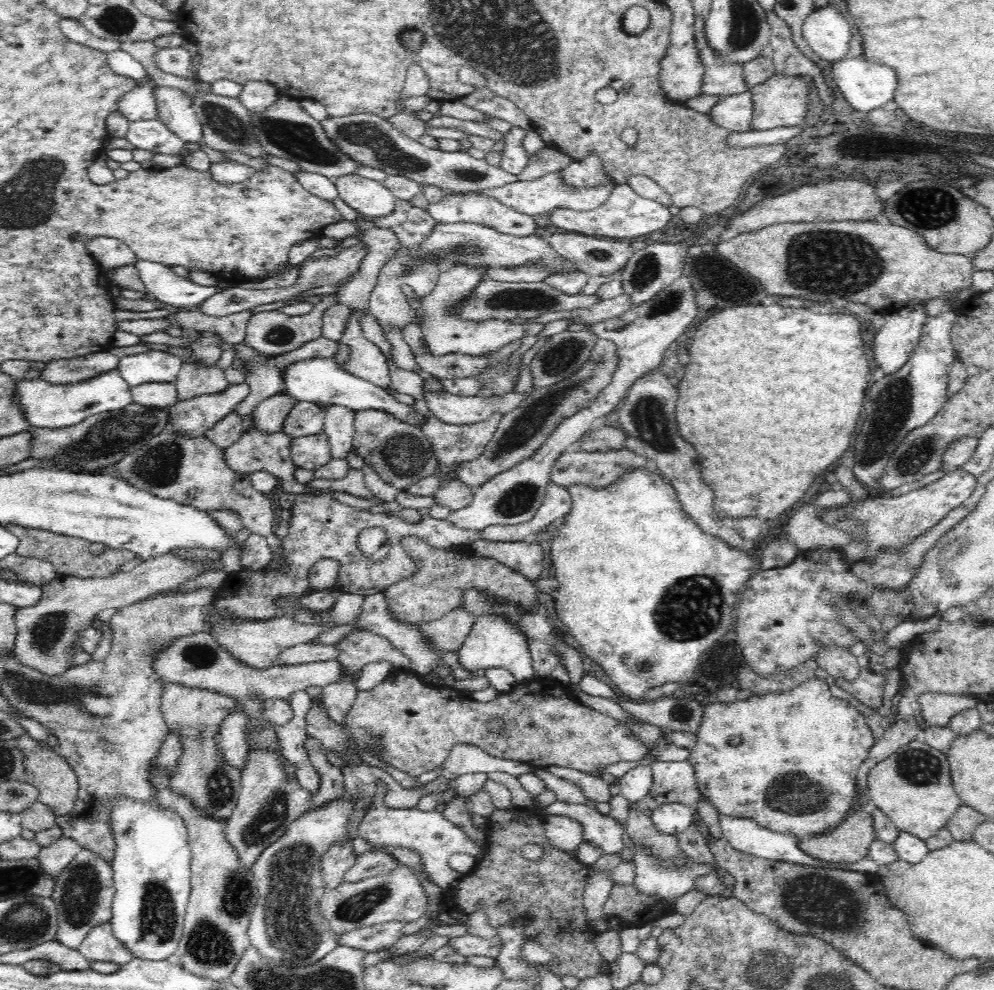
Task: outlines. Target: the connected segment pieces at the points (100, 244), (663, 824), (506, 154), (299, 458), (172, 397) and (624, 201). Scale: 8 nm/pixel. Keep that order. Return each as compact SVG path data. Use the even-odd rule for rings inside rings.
M95 236L86 248L103 273L129 264L134 265L139 260L132 249L119 238Z
M665 803L652 810L651 819L655 827L664 834L678 835L686 830L694 818L694 812L679 803Z
M512 126L510 132L504 135L505 145L501 152L500 168L518 176L531 160L528 152L522 145L528 129Z
M324 431L293 439L290 455L297 468L313 471L333 458L330 443Z
M150 382L131 389L132 401L139 406L165 410L179 402L175 383Z
M628 183L616 185L604 204L591 211L578 211L569 208L554 208L551 210L550 221L552 225L567 230L578 232L586 236L600 236L608 239L636 238L636 236L654 236L656 232L664 230L664 227L673 214L671 210L661 205L658 201L644 198Z

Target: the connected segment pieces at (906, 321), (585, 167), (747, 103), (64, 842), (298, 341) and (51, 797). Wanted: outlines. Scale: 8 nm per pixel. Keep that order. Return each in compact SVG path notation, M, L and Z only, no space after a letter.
M915 301L904 309L883 314L885 323L876 334L874 354L877 366L885 374L900 370L920 342L923 326L929 320L925 305Z
M590 153L579 161L573 160L566 168L563 168L561 174L563 174L561 179L564 184L576 188L603 186L610 181L598 153Z
M750 90L720 98L709 112L711 119L722 128L733 132L753 130L753 98Z
M62 836L50 846L43 847L37 859L44 874L52 879L58 879L80 850L82 847L75 840Z
M326 296L322 302L315 304L314 309L308 314L293 319L287 314L279 312L259 312L251 317L247 323L247 334L244 344L266 356L276 356L300 348L302 345L323 337L323 318L324 312L338 303L337 296Z
M28 735L13 740L12 744L24 754L26 768L24 782L40 791L37 801L44 804L54 815L70 815L70 812L75 808L77 793L80 789L77 775L70 764L61 755L58 755L53 748L33 740Z

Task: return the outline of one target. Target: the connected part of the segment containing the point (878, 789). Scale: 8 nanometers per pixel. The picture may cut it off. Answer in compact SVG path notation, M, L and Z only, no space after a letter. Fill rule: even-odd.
M914 740L901 747L888 759L879 762L868 774L868 798L883 811L900 831L922 840L934 836L956 810L962 806L952 783L950 762L942 753L923 740Z

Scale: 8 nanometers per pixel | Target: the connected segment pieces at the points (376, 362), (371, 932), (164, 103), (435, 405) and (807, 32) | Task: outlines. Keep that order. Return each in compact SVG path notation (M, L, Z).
M354 310L350 312L351 320L340 341L349 346L350 354L349 359L340 367L362 380L385 388L390 393L396 392L390 381L386 355L380 351L378 345L367 340L360 329L364 322L362 315L363 312Z
M391 920L372 926L355 928L337 935L338 945L349 946L372 953L394 946L401 938L401 930L408 922Z
M159 86L154 89L158 119L180 140L199 142L203 137L203 126L190 97L178 88Z
M428 392L425 394L426 405L434 418L441 420L450 428L467 426L485 421L494 412L506 414L515 410L529 393L508 392L500 396L454 396L446 392Z
M832 4L814 8L806 18L802 36L820 58L836 62L848 54L851 24Z

